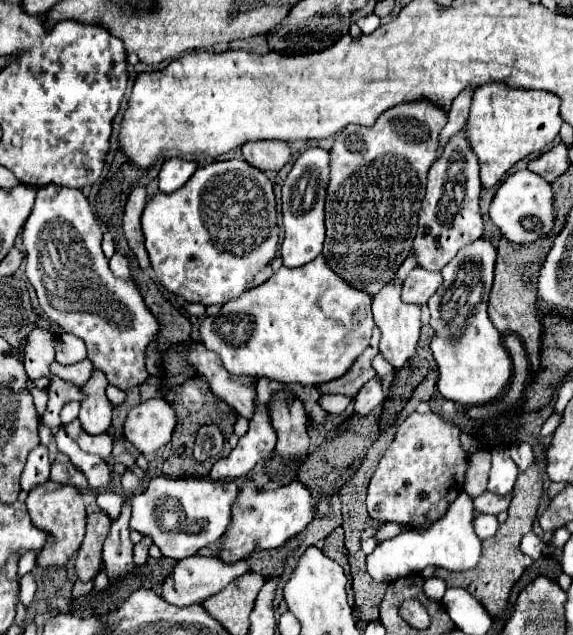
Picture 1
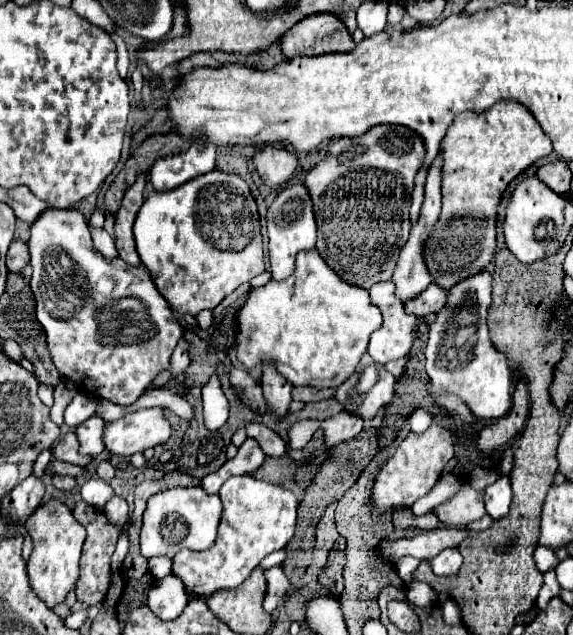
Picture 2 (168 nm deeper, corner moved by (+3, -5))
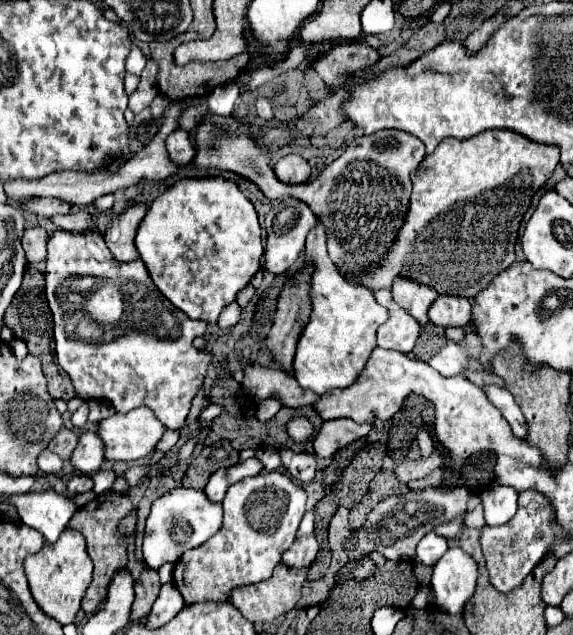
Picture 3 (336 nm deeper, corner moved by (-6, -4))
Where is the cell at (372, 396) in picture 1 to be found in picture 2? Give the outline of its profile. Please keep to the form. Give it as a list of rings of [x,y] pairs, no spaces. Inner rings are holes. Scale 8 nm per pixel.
[[[339,413],[327,421],[323,421],[323,429],[325,429],[325,445],[333,447],[337,443],[343,443],[347,439],[353,439],[359,435],[359,431],[363,429],[363,419],[357,417],[355,413]]]

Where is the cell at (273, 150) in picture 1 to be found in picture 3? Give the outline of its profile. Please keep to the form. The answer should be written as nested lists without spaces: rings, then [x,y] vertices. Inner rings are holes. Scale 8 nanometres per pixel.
[[[290,154],[276,162],[274,172],[284,184],[304,184],[310,178],[310,164],[302,156]]]

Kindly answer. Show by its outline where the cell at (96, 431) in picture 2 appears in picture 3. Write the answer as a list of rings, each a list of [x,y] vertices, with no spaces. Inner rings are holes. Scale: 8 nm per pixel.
[[[84,432],[78,440],[78,446],[72,452],[70,464],[82,474],[90,474],[90,472],[96,472],[102,462],[104,462],[102,440],[94,432]]]

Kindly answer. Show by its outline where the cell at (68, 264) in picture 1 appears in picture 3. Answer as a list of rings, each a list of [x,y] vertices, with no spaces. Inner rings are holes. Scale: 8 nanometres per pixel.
[[[66,230],[54,232],[54,236],[48,240],[48,266],[44,276],[46,298],[54,318],[56,360],[58,366],[70,376],[78,396],[84,400],[110,402],[116,412],[130,412],[138,406],[148,406],[166,428],[180,430],[186,424],[192,400],[198,394],[212,362],[212,354],[200,352],[192,346],[192,340],[206,332],[206,322],[192,320],[178,310],[154,286],[142,260],[134,260],[130,264],[120,264],[114,260],[98,262],[86,246],[86,234]],[[98,280],[120,284],[98,284],[92,292],[86,292],[90,282]]]

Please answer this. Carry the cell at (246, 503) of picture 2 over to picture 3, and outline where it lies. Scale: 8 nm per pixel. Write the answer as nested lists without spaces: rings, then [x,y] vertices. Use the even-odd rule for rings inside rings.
[[[260,472],[258,476],[244,478],[232,484],[222,500],[222,508],[224,508],[222,528],[210,540],[206,540],[206,544],[186,550],[186,554],[182,554],[182,558],[174,568],[174,584],[178,586],[186,604],[226,602],[234,588],[268,580],[276,564],[282,560],[282,554],[290,548],[290,544],[296,538],[296,530],[306,512],[306,492],[300,486],[296,486],[290,476],[282,472]]]

